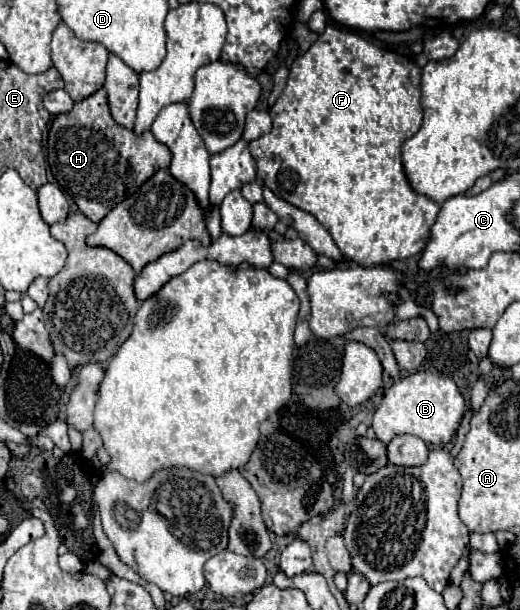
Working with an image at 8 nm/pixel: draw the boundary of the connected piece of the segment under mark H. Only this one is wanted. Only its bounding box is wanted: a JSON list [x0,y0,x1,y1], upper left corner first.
[46,88,172,222]

